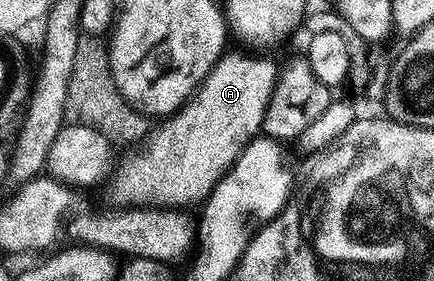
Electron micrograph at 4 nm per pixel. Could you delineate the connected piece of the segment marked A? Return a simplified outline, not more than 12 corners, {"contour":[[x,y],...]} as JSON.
{"contour":[[220,55],[119,171],[132,204],[206,200],[280,68]]}

